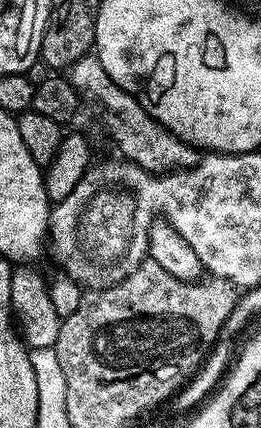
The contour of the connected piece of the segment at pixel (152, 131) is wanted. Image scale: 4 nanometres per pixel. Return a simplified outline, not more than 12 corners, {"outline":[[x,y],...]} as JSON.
{"outline":[[94,54],[69,69],[99,106],[118,154],[152,173],[194,167],[196,148],[105,73]]}

